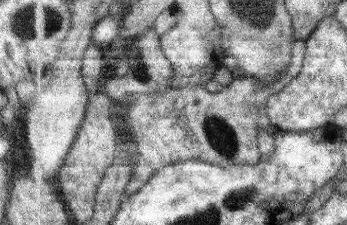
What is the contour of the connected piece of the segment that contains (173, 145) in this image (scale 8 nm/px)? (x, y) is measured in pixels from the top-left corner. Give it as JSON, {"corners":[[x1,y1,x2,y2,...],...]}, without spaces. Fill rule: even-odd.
{"corners":[[307,40,296,41,293,65,272,85,266,85,256,77,238,76,234,82,224,85,221,91,215,93,206,85,190,85,174,87,167,94,139,95,130,106,130,121,140,139,140,161,128,185,127,195,143,190,158,170,184,160,204,160,224,167,260,163,263,155,260,127,270,129,275,136,282,131,270,117,270,98,303,73,309,50,307,45]]}

